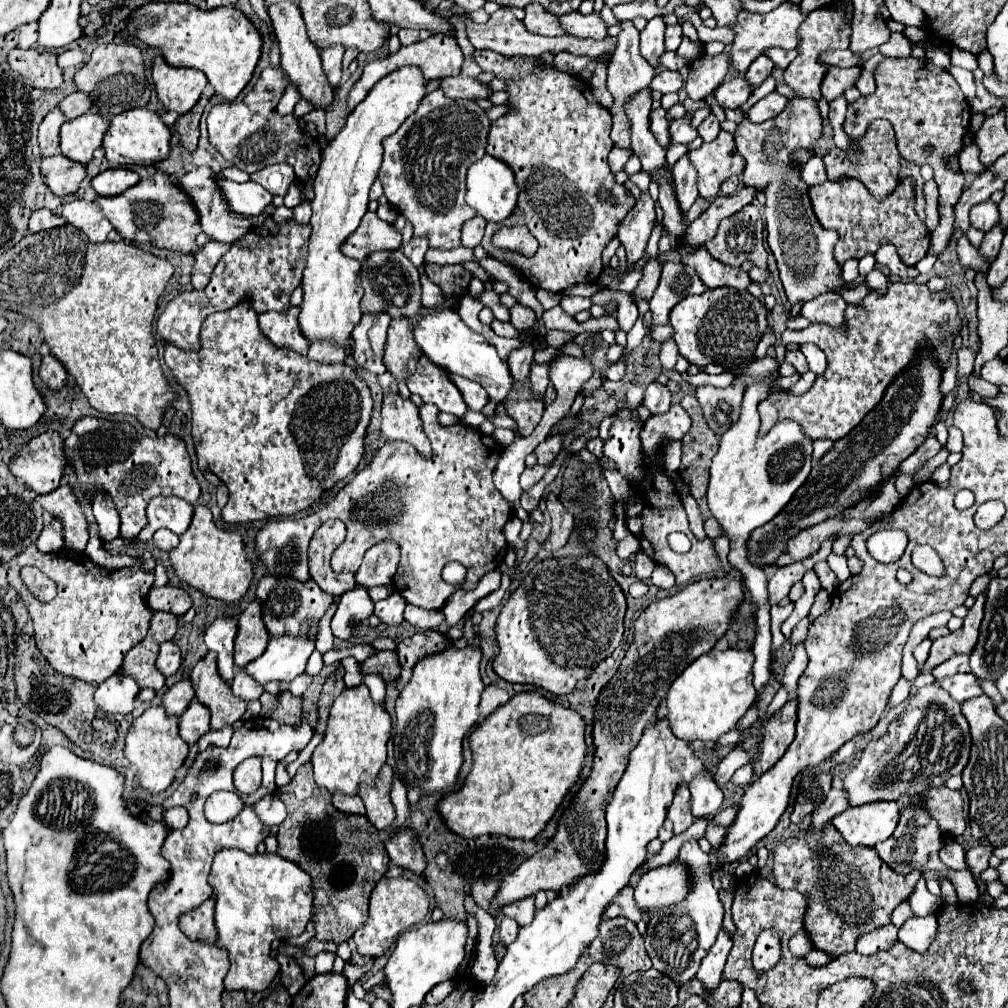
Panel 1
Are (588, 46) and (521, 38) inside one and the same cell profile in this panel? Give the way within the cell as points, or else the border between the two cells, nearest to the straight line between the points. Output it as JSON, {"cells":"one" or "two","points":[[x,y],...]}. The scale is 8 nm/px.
{"cells":"one","points":[[555,41]]}

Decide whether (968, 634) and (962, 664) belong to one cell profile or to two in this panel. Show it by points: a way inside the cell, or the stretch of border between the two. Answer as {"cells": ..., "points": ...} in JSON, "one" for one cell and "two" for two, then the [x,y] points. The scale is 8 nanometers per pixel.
{"cells":"two","points":[[931,672],[937,665],[943,664],[946,660],[948,660],[949,657],[957,655],[966,655],[969,657]]}

